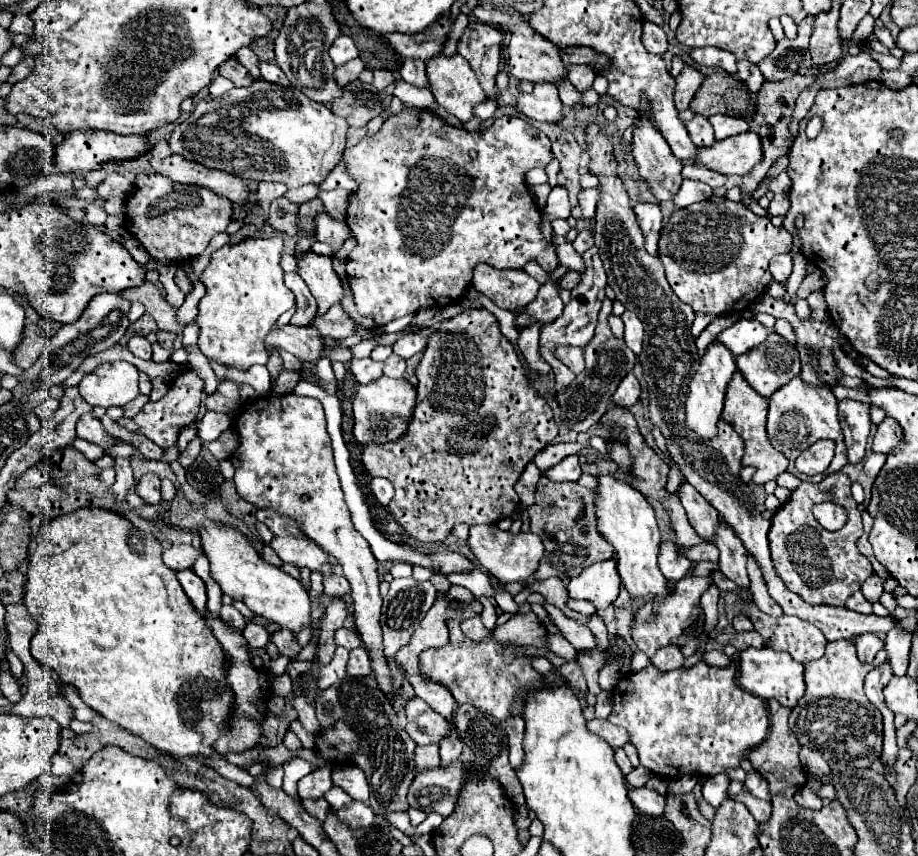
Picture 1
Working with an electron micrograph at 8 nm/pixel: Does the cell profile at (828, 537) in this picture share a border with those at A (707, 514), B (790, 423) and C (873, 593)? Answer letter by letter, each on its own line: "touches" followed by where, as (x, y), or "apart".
A: apart
B: touches (821, 480)
C: touches (864, 581)

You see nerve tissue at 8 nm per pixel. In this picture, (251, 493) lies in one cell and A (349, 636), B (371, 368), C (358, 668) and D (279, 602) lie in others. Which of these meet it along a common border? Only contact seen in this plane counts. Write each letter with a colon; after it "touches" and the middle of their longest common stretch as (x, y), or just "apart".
A: touches (359, 637)
B: apart
C: touches (369, 657)
D: apart

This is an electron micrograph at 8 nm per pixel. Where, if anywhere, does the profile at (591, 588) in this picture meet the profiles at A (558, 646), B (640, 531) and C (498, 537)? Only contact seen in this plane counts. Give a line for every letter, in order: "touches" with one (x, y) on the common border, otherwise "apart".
A: apart
B: touches (617, 569)
C: apart

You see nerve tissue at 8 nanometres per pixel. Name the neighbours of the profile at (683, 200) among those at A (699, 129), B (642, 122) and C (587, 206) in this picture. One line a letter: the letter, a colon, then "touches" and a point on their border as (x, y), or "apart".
A: apart
B: touches (677, 190)
C: apart

